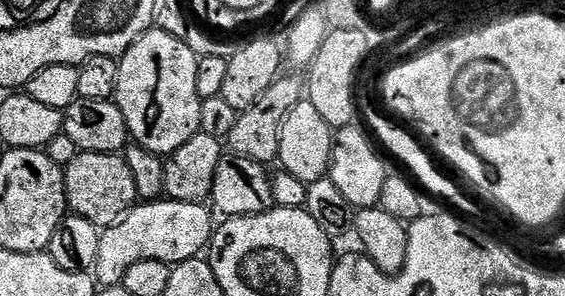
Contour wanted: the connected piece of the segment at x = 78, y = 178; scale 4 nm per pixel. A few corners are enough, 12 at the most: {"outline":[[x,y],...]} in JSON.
{"outline":[[118,154],[73,155],[66,204],[99,228],[139,201]]}

